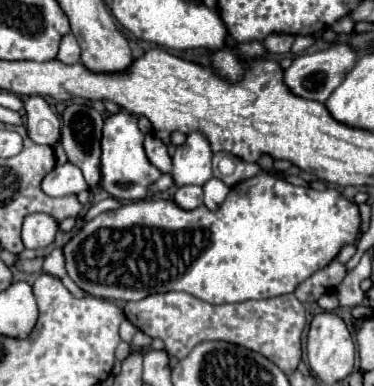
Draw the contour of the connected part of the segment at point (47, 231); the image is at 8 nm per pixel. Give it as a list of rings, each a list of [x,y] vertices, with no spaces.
[[[32,213],[22,223],[22,243],[28,249],[40,249],[54,241],[58,233],[58,223],[46,213]]]

